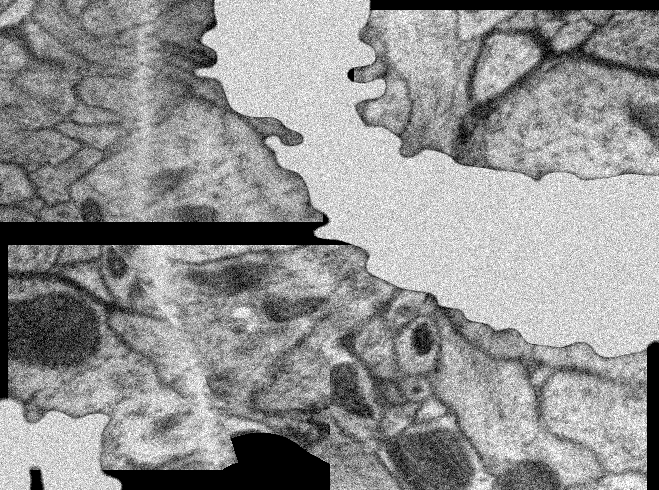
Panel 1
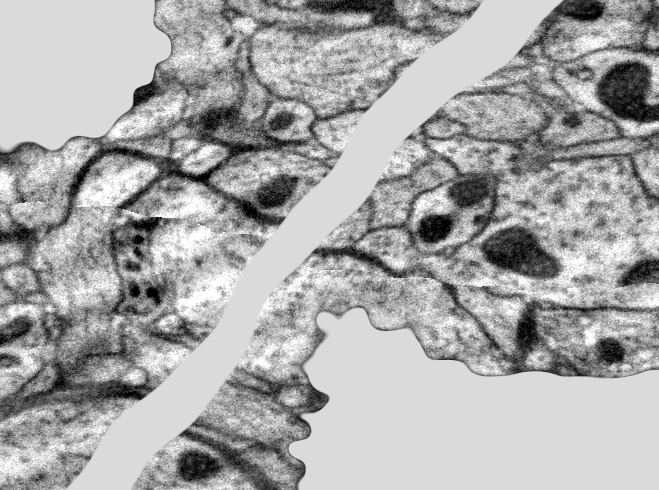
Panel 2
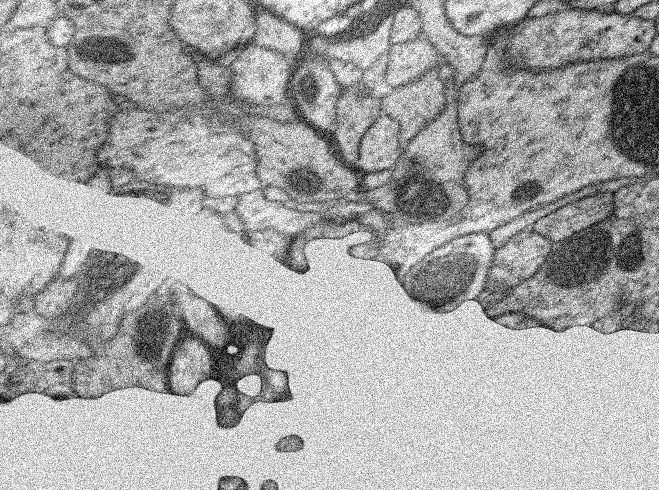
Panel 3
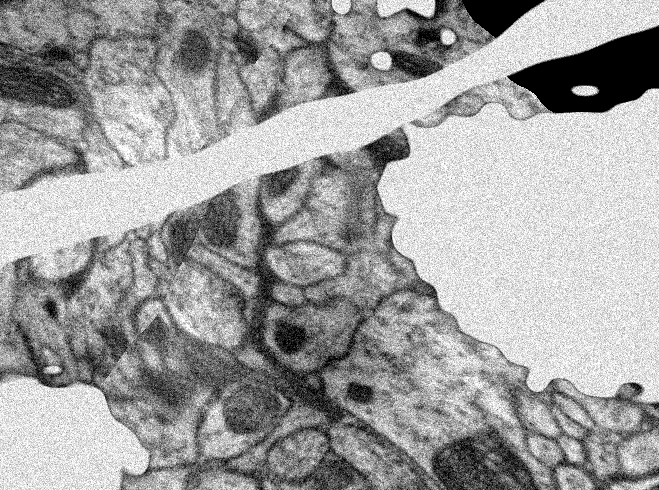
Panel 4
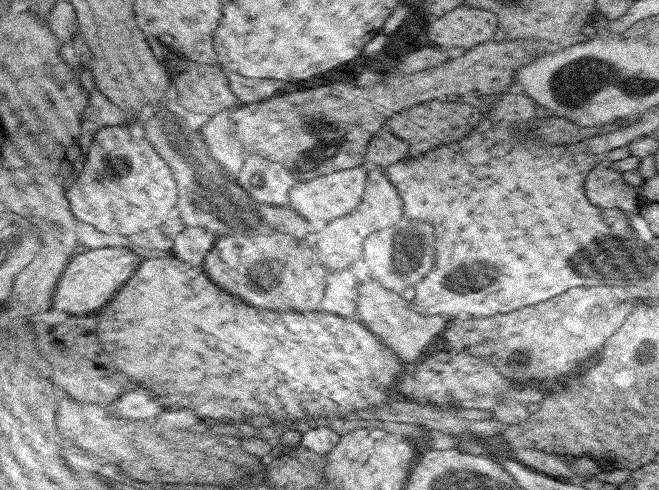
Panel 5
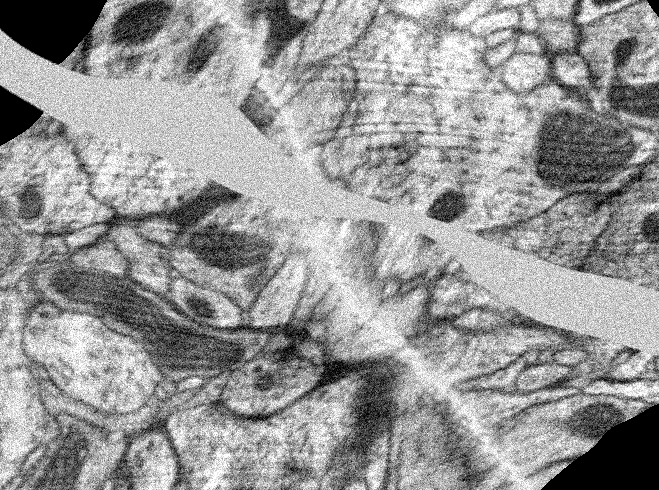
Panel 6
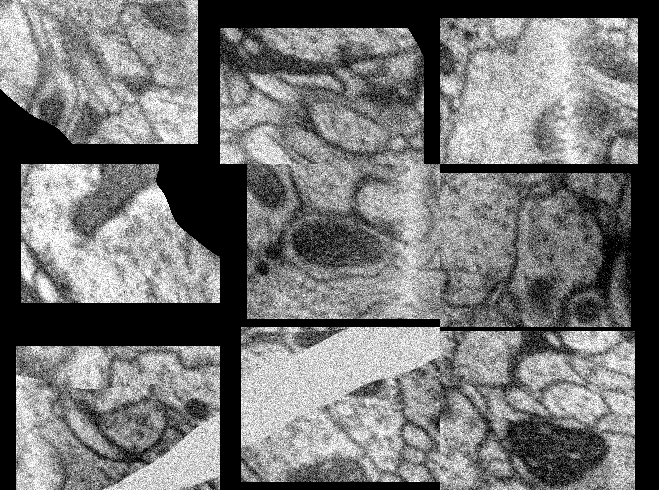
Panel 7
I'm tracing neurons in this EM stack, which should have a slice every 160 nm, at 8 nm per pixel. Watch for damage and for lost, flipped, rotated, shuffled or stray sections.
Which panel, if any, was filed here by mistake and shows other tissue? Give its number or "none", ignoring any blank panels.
none

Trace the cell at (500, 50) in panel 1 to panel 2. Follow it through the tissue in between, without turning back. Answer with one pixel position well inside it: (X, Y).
(115, 178)

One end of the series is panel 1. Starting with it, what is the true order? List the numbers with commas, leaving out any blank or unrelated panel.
1, 2, 5, 6, 4, 3, 7

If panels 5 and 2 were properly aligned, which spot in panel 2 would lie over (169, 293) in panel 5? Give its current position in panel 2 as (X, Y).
(180, 211)

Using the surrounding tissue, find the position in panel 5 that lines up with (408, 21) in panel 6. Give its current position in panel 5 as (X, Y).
(558, 107)

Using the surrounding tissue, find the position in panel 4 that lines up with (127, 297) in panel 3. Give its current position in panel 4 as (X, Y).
(65, 116)

